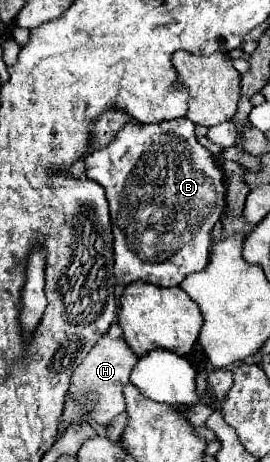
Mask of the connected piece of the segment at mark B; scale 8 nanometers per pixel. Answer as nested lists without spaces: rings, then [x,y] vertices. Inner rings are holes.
[[[186,117],[158,125],[126,123],[106,147],[92,151],[84,159],[86,175],[106,189],[110,203],[114,277],[120,285],[140,279],[160,287],[178,287],[186,275],[204,271],[210,261],[210,233],[226,209],[226,179],[212,153],[198,143],[194,127],[196,125]]]

